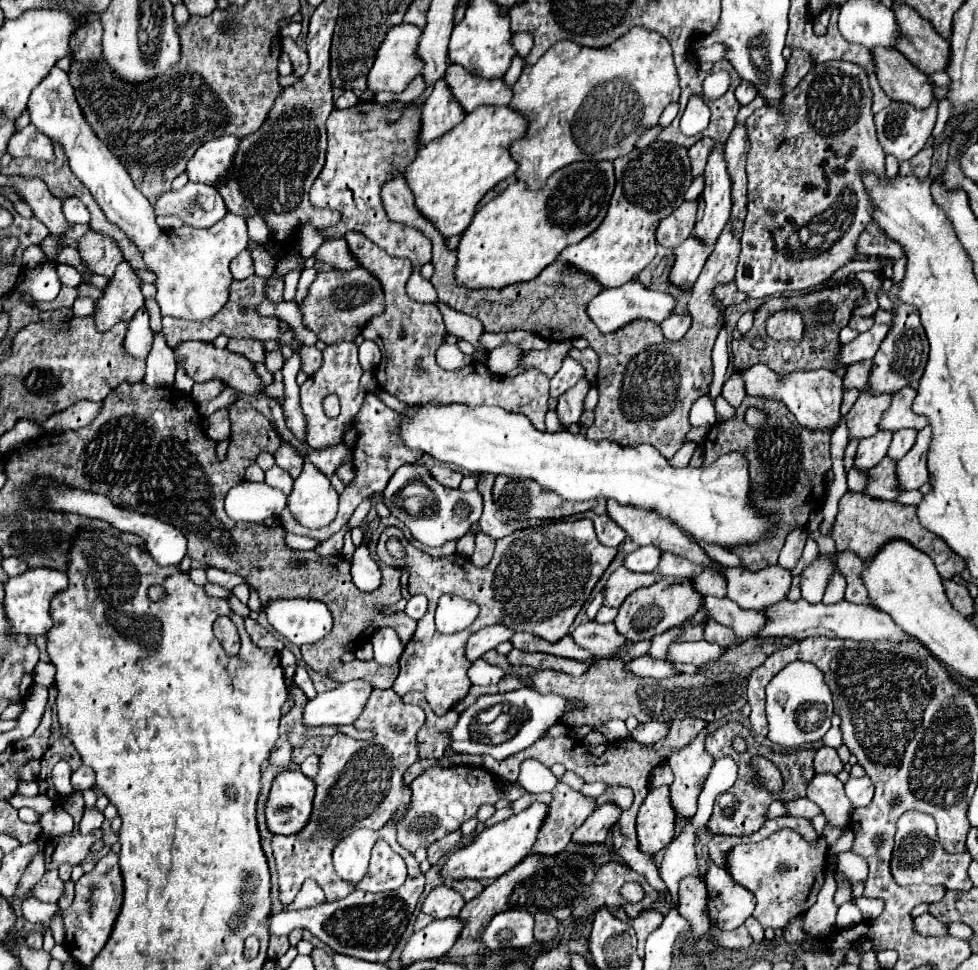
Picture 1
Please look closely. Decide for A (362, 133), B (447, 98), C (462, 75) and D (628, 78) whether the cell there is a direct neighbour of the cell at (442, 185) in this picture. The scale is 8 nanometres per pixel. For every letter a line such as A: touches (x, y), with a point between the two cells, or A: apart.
A: touches (411, 161)
B: touches (445, 132)
C: touches (488, 103)
D: touches (518, 138)

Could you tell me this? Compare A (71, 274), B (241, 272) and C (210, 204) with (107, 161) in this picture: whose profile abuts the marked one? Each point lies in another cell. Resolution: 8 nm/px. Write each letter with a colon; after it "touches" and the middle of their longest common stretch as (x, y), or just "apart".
A: apart
B: touches (231, 261)
C: touches (205, 227)

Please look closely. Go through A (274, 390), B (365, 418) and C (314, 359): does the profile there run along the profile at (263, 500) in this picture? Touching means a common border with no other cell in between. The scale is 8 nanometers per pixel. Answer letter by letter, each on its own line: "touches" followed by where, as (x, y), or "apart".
A: apart
B: touches (281, 511)
C: apart

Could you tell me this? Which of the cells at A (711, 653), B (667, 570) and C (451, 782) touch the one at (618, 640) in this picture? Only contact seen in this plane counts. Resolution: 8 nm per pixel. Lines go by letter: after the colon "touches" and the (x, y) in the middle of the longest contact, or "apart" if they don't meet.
A: apart
B: apart
C: apart

